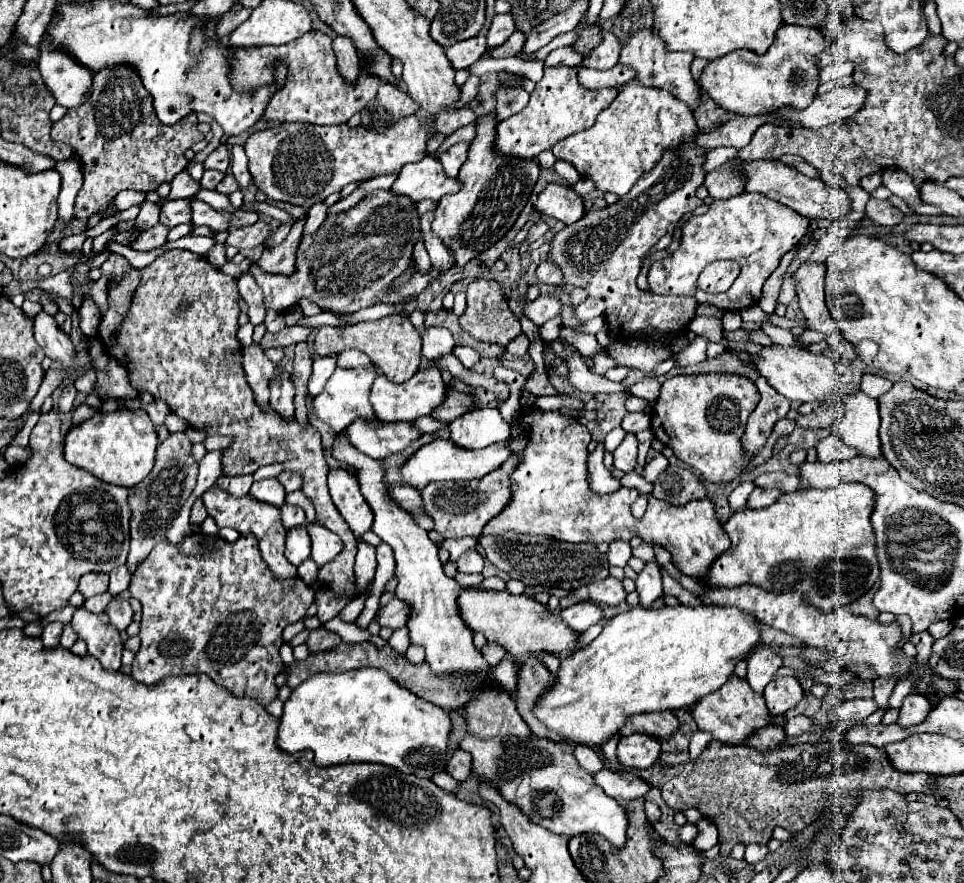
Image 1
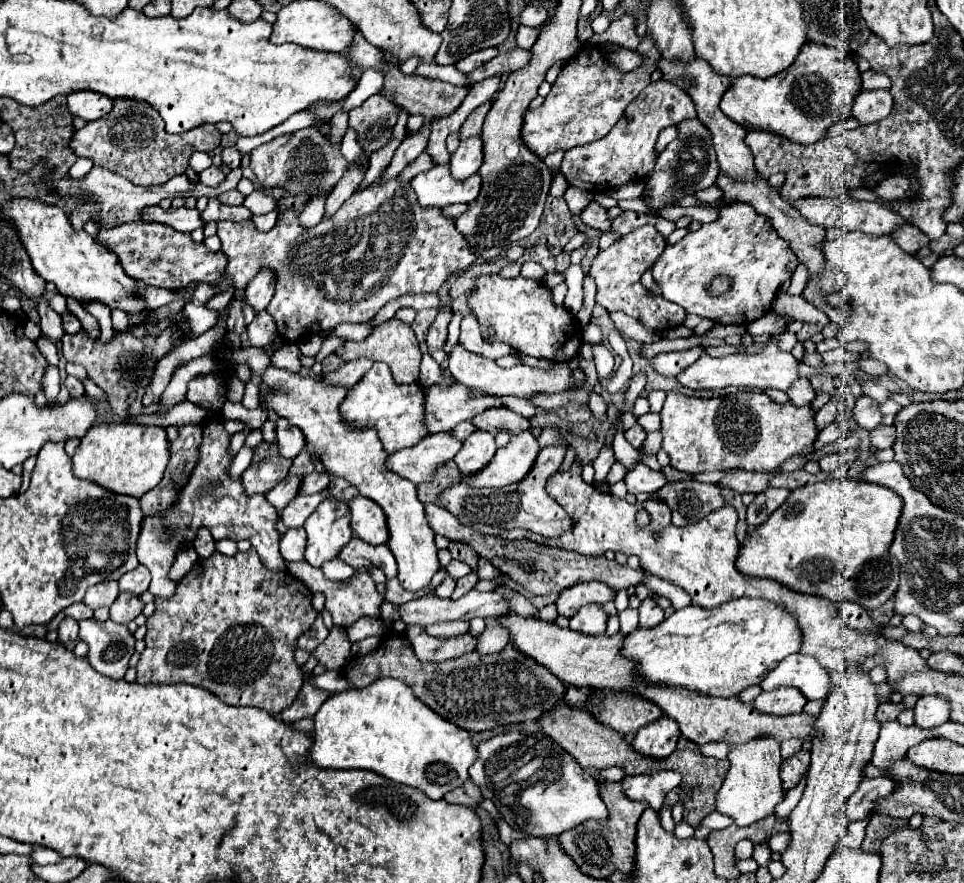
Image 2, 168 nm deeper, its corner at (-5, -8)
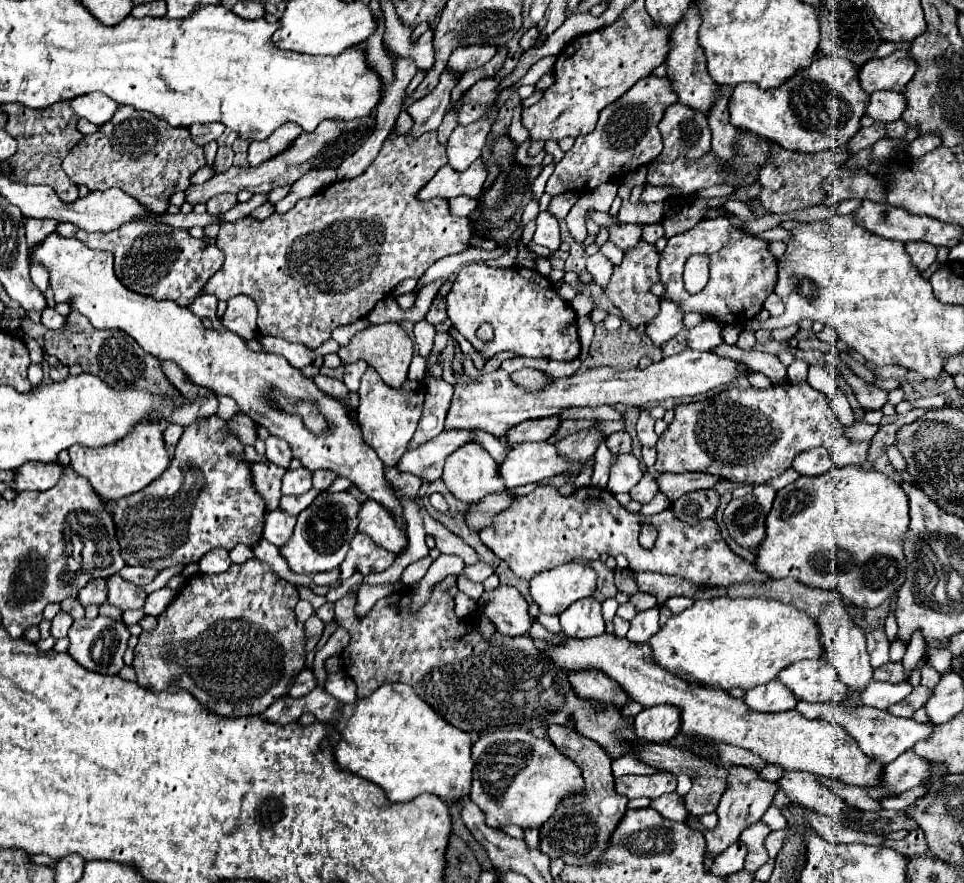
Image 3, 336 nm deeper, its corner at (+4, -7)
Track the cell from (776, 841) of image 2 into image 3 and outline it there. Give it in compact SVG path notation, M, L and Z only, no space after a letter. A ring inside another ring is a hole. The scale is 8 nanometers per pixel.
M771 806L771 808L767 810L767 814L761 818L761 822L765 822L771 830L783 830L783 828L787 826L785 816L783 816L783 814L781 814L781 810L779 810L779 808L775 808L775 806Z

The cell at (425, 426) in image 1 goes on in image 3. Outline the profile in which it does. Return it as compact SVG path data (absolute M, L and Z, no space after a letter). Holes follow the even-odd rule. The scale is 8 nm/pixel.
M471 430L471 432L473 432L473 436L477 438L477 442L493 456L495 462L499 462L499 458L505 456L505 450L507 450L509 444L503 444L499 438L495 438L493 434L487 434L487 432L483 432L483 430Z

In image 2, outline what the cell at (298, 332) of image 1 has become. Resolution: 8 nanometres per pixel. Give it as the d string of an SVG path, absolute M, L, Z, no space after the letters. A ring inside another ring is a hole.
M370 321L368 323L342 323L334 329L332 335L338 335L338 337L350 339L350 341L362 341L372 333L372 327L374 327L374 323L370 323Z

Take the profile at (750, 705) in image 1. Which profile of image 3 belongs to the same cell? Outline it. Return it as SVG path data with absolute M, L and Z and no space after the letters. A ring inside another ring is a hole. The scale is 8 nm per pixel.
M731 766L729 768L729 788L725 790L725 794L721 796L721 802L717 806L717 816L719 816L719 824L715 830L705 832L705 840L707 840L707 852L711 854L721 854L729 844L737 842L739 834L761 820L761 816L767 812L767 808L773 804L773 796L779 790L777 782L765 782L761 778L761 772L749 766Z

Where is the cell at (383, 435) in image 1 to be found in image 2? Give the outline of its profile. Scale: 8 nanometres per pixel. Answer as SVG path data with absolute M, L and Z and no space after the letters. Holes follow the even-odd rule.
M434 433L424 437L418 445L390 455L388 469L414 485L430 483L436 469L452 461L460 447L462 441L458 441L452 433Z

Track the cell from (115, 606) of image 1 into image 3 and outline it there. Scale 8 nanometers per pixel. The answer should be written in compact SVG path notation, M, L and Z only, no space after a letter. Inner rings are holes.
M119 574L107 580L109 586L109 594L107 594L107 602L121 608L121 610L135 610L141 608L147 594L143 588L123 580Z

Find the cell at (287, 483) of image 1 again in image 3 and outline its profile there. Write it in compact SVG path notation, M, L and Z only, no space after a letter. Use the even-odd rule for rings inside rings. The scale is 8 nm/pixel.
M315 470L313 472L313 488L317 490L325 490L329 488L329 484L337 478L337 474L333 474L331 470Z

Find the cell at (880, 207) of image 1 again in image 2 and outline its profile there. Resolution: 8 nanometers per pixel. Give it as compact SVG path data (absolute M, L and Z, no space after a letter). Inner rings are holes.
M902 225L902 227L898 227L892 233L892 237L910 255L916 255L920 249L924 249L930 243L930 239L918 227L914 227L914 225Z

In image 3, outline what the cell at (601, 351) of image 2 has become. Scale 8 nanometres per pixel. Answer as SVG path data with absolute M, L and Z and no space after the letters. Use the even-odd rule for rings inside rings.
M585 316L585 318L579 318L579 342L583 348L589 348L591 346L591 340L593 340L593 324L591 324L591 318Z

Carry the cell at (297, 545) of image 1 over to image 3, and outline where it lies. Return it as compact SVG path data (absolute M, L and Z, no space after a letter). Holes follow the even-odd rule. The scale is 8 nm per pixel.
M277 508L277 510L273 510L265 516L263 538L281 548L291 540L293 528L295 528L295 518L289 518L287 514L281 514L281 510Z

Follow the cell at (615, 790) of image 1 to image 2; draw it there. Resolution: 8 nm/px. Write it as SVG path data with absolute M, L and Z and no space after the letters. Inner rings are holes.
M658 771L654 775L624 777L624 793L628 799L646 801L652 809L660 809L666 795L682 785L682 775L676 771Z

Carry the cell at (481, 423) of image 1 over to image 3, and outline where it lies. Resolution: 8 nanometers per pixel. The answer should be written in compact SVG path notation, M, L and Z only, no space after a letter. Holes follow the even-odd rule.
M467 442L455 450L447 458L441 478L447 490L463 502L479 502L491 492L505 490L497 478L497 462L477 442Z

